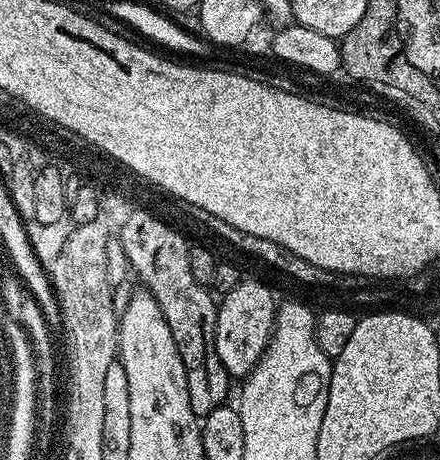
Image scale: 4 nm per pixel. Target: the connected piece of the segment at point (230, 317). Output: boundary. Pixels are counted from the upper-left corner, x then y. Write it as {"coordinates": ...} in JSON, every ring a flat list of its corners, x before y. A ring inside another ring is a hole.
{"coordinates":[[242,279,230,292,220,297,217,305,217,325,215,326,215,350,229,371,230,377,244,378,263,358,273,328,277,325,279,300,261,280]]}

